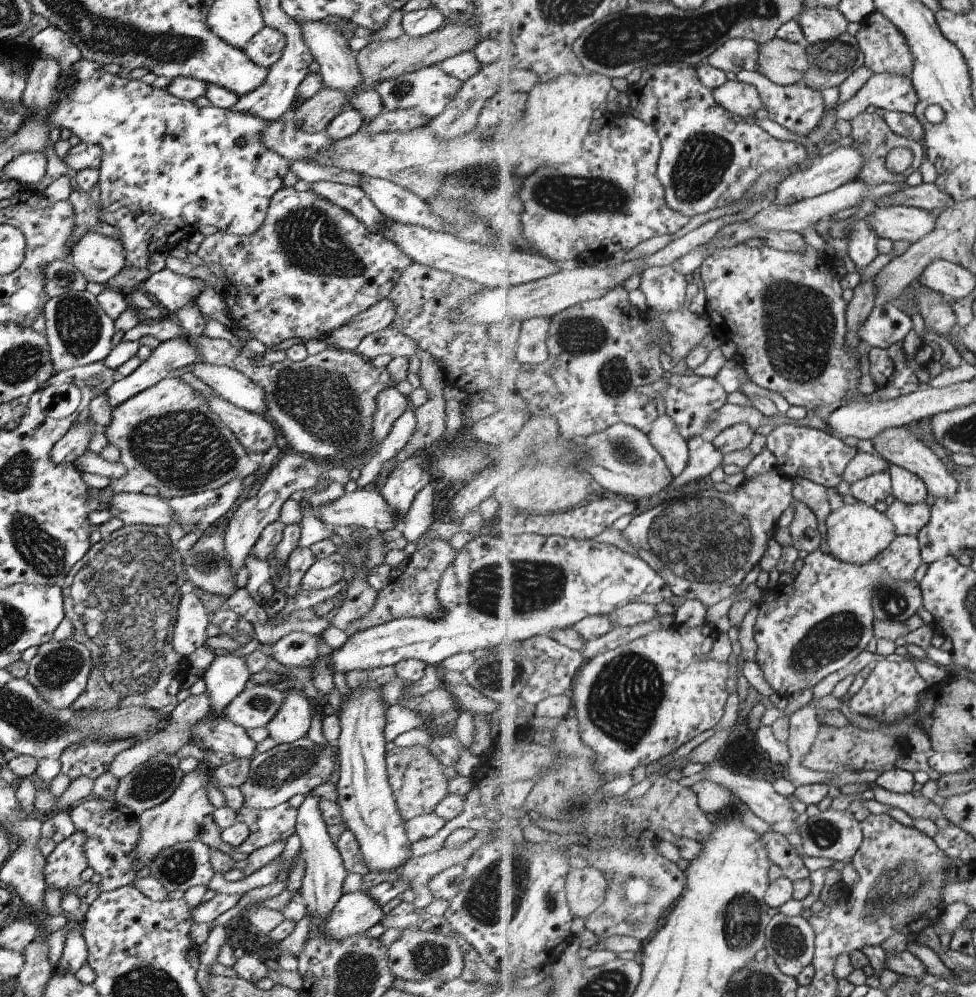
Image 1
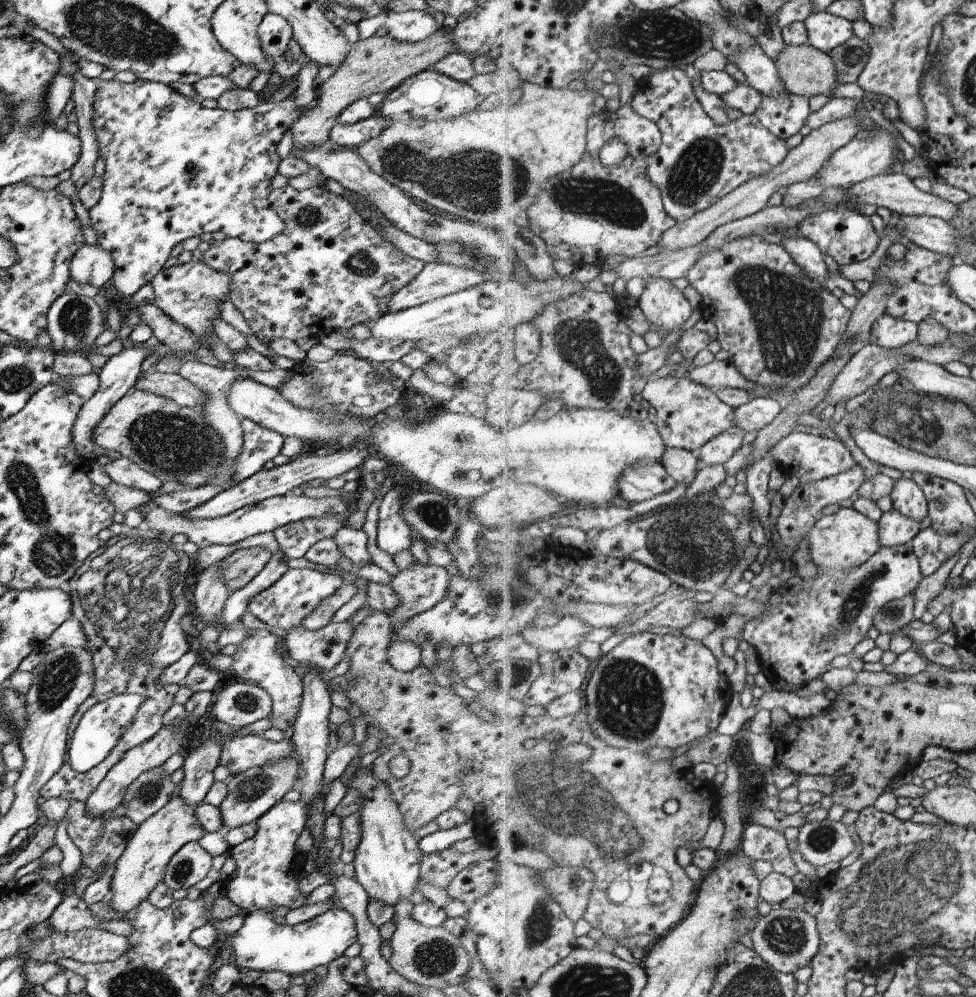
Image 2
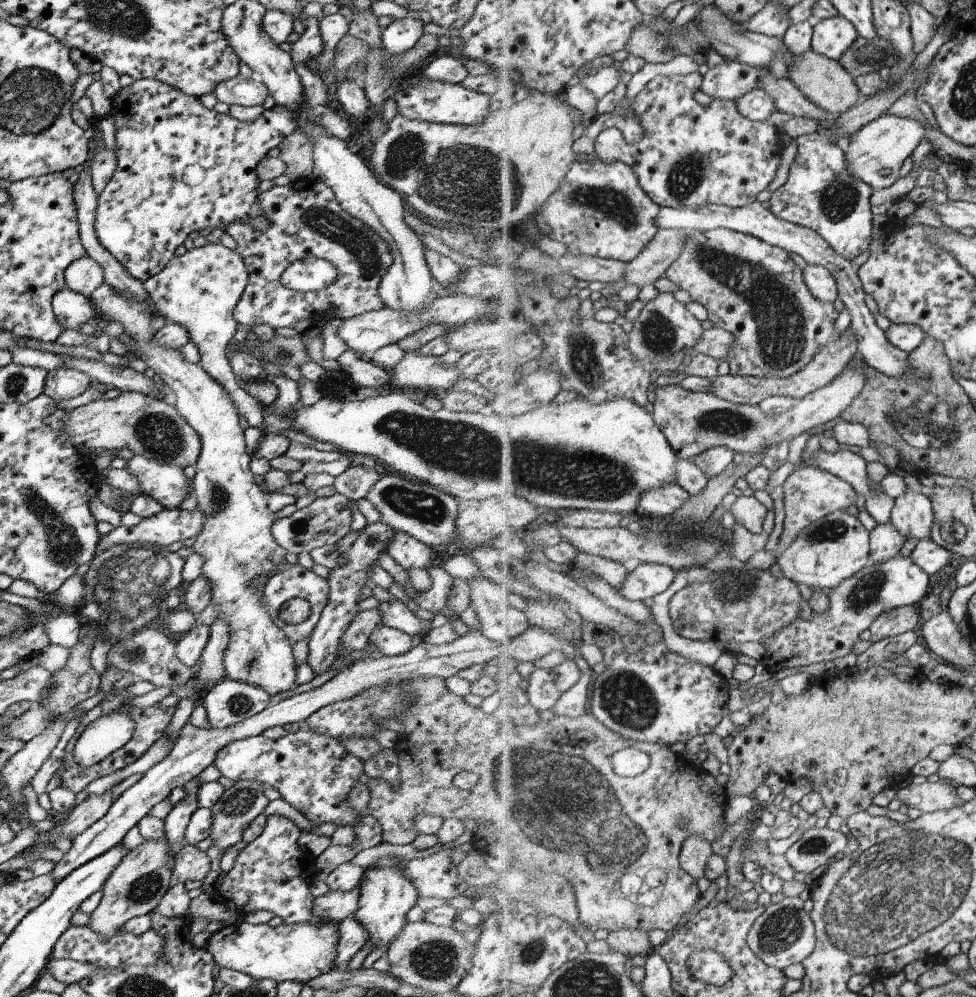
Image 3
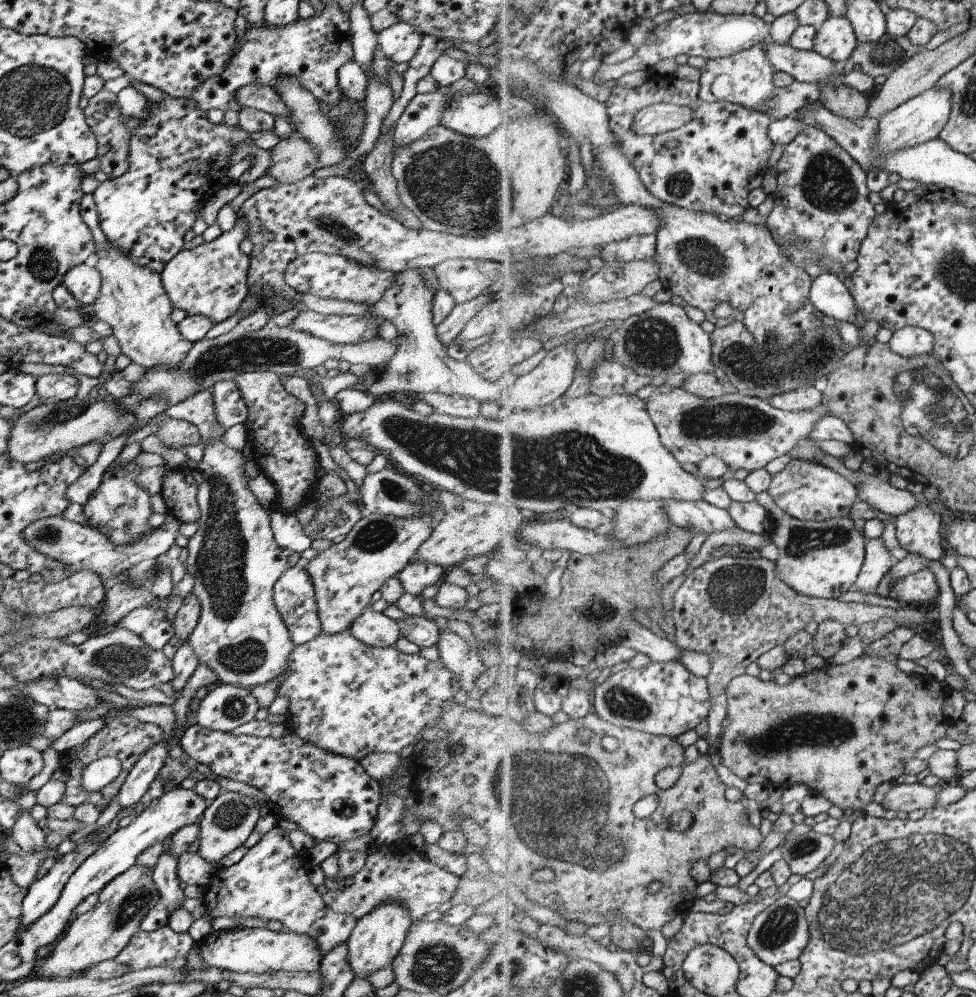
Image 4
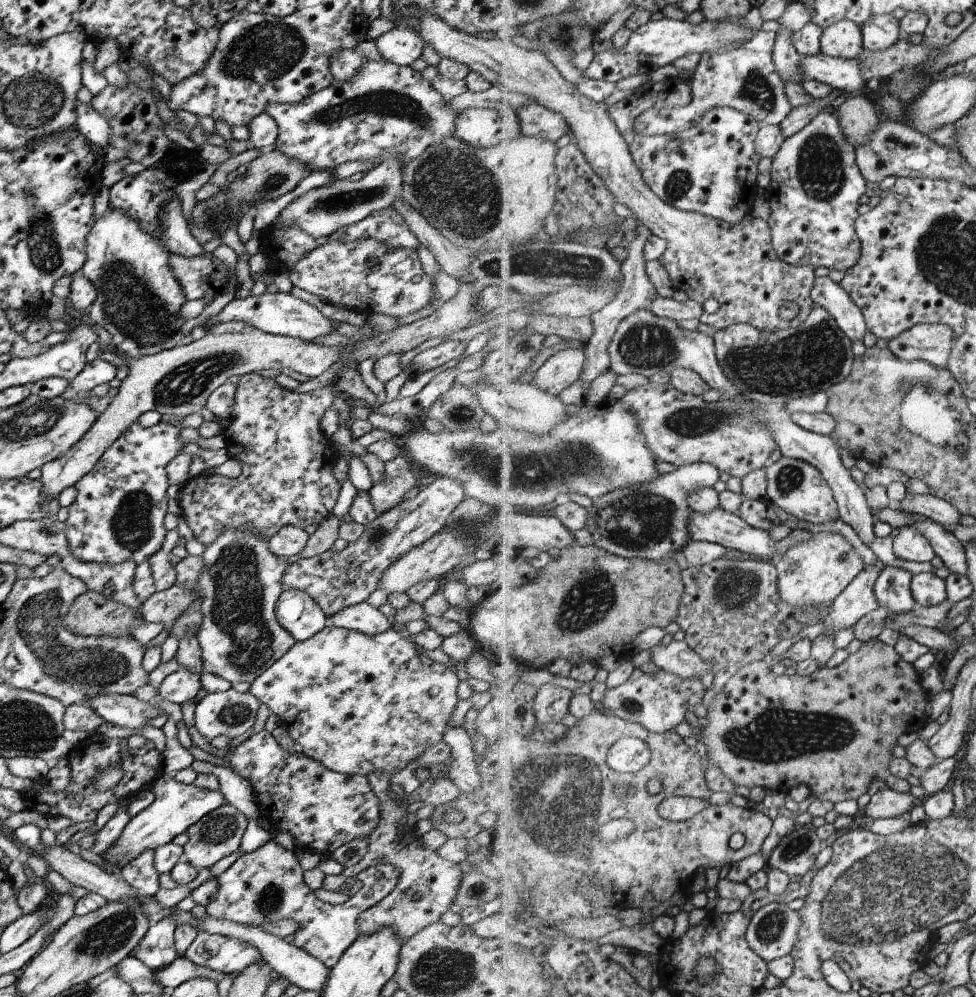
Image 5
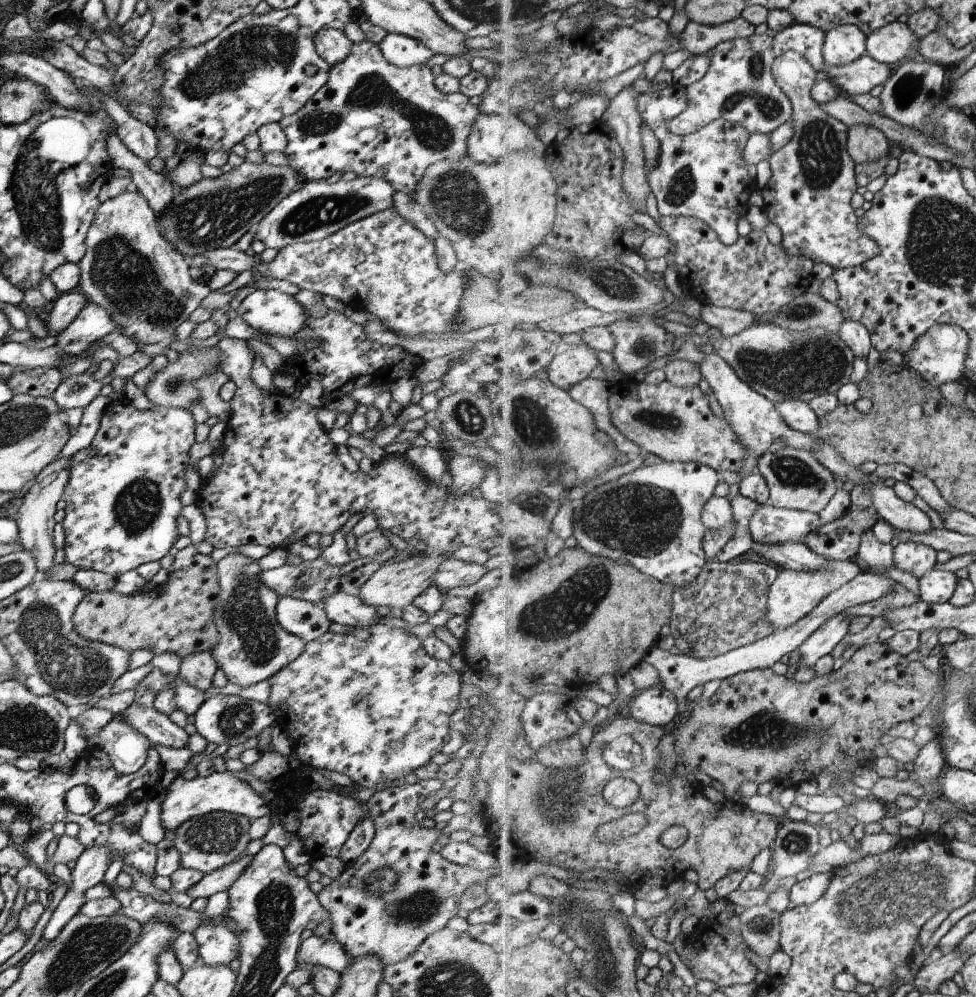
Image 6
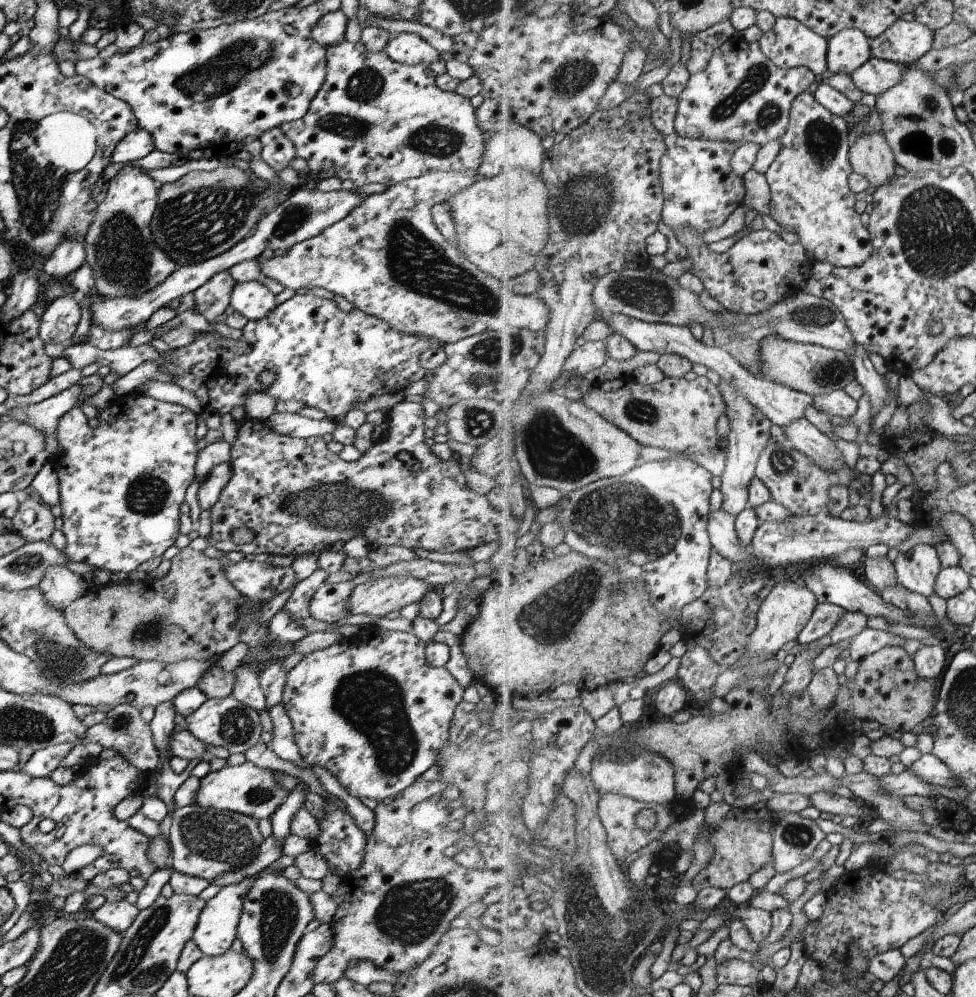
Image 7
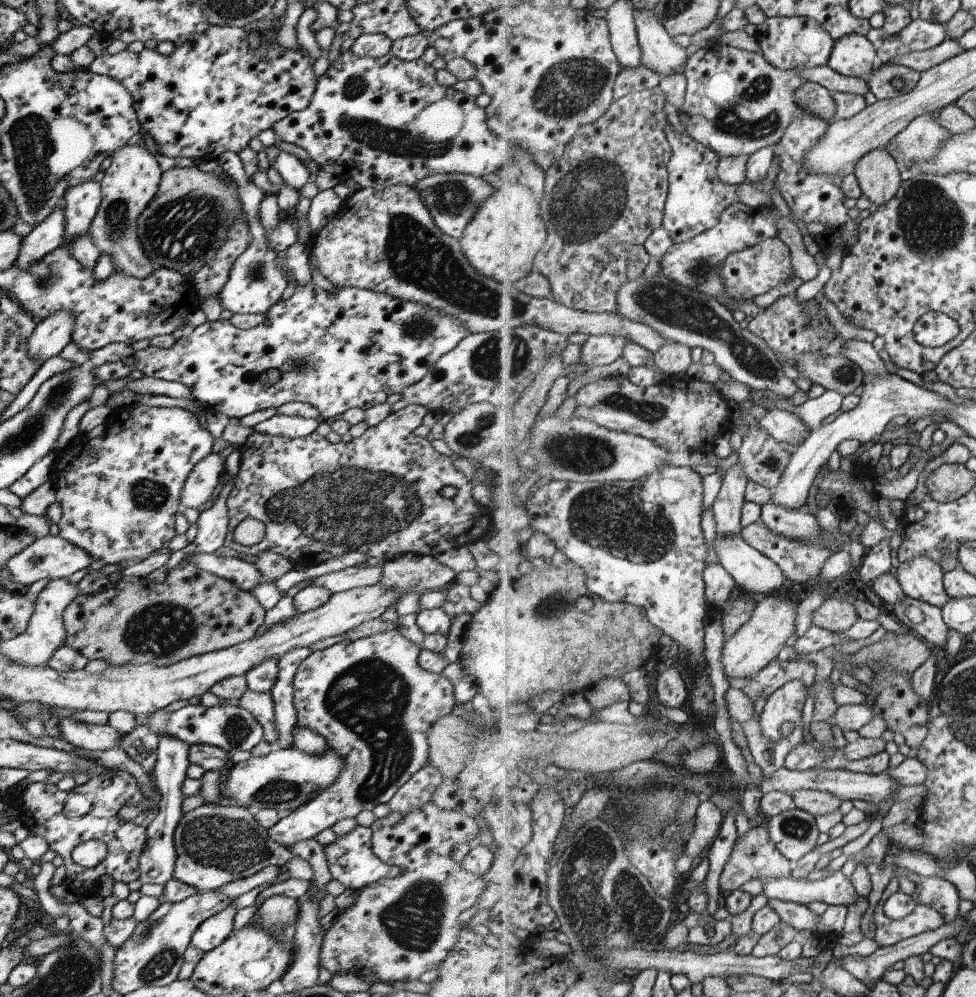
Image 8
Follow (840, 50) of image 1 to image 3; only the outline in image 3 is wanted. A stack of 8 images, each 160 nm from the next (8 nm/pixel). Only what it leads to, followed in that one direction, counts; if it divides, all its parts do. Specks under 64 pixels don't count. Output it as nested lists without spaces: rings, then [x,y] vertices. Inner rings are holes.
[[[860,37],[839,61],[843,68],[857,78],[869,74],[875,68],[880,69],[883,65],[892,68],[902,57],[893,44],[885,39],[872,40]]]

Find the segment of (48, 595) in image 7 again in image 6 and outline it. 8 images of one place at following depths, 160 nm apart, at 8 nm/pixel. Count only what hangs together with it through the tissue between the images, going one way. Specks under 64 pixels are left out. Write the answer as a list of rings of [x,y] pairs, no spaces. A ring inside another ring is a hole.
[[[60,457],[53,459],[47,466],[44,466],[34,478],[33,484],[22,498],[15,514],[15,524],[18,528],[18,540],[23,544],[23,548],[29,551],[34,557],[35,571],[42,574],[52,564],[54,549],[52,543],[53,513],[55,505],[61,499],[65,485],[67,484],[70,464],[72,458]]]

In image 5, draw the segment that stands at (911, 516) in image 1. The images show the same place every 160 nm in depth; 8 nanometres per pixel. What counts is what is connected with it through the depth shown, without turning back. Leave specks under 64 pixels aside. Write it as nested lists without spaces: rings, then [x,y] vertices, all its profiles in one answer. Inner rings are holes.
[[[879,559],[865,566],[860,575],[831,604],[832,611],[825,620],[824,633],[833,635],[838,628],[855,626],[866,614],[879,608],[875,587],[885,567]]]

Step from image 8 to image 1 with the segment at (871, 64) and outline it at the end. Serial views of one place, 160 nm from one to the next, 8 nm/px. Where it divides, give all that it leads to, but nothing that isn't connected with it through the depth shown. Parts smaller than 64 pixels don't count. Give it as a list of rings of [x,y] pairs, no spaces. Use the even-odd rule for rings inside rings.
[[[838,7],[805,9],[799,16],[805,33],[805,43],[820,42],[841,36],[849,26],[848,17]]]

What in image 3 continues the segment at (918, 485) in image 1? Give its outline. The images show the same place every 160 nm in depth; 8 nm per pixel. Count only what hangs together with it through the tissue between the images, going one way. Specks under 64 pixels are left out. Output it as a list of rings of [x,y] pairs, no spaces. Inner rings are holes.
[[[905,491],[904,495],[896,498],[891,521],[904,537],[916,538],[918,542],[931,539],[934,525],[933,500],[920,492]]]

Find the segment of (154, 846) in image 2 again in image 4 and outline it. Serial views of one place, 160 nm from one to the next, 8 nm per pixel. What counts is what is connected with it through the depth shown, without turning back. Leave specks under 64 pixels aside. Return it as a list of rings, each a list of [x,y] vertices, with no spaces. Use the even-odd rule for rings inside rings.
[[[135,863],[114,876],[98,892],[95,906],[68,922],[63,934],[50,947],[49,954],[37,962],[32,976],[44,979],[82,976],[85,968],[114,959],[138,930],[140,920],[160,901],[151,873],[146,866]]]

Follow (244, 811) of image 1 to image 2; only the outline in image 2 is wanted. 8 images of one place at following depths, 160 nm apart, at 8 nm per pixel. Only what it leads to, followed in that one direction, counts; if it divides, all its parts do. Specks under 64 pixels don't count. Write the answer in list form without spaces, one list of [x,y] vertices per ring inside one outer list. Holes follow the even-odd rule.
[[[277,801],[254,823],[253,836],[230,847],[227,855],[235,860],[235,873],[228,879],[223,896],[246,912],[265,910],[278,906],[294,909],[301,904],[304,894],[297,889],[297,882],[289,869],[293,862],[293,842],[304,829],[308,815],[308,805],[303,801]]]

